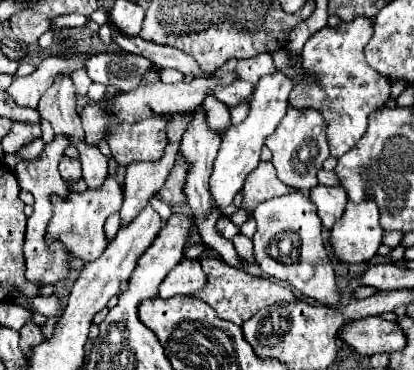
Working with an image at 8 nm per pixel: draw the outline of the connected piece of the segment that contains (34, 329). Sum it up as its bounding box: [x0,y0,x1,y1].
[20,324,44,354]

